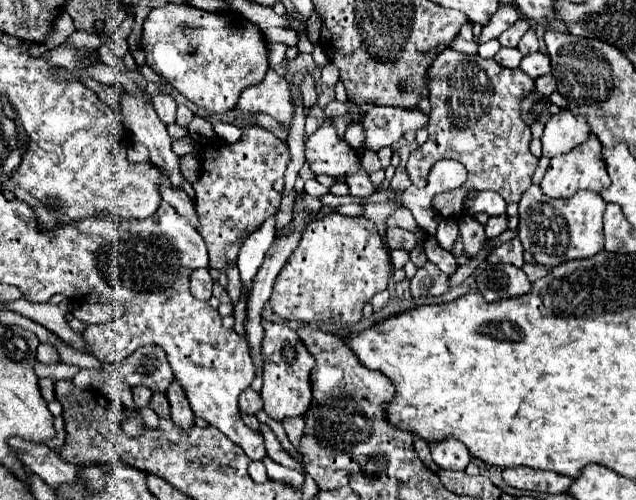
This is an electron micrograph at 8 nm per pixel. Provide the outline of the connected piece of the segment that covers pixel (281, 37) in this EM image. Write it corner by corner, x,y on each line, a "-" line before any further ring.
271,27
265,31
267,43
285,43
285,45
295,45
297,43
297,31
289,27

